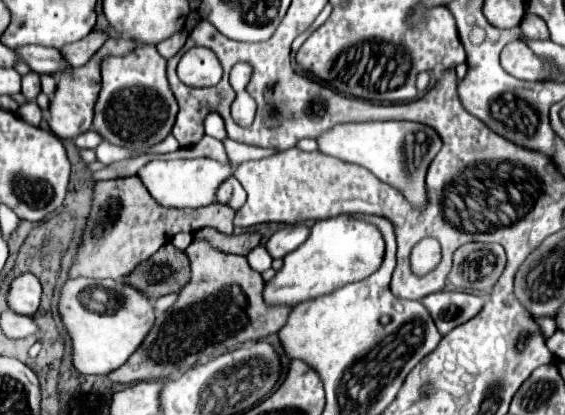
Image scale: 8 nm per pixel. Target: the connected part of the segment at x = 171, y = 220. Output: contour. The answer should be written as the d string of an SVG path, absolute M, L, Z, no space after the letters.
M138 176L116 178L96 182L94 204L88 216L82 248L70 270L70 278L114 278L120 280L128 276L140 262L148 260L162 244L170 242L178 232L194 232L212 227L222 233L232 234L236 212L220 202L208 204L204 208L166 208L158 204Z

